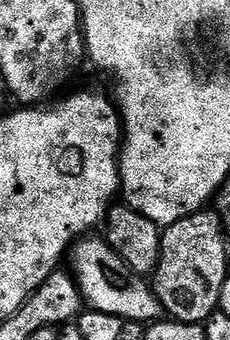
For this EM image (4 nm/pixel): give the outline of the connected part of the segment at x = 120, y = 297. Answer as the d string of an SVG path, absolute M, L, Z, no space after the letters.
M86 235L73 245L71 261L72 257L71 276L77 283L82 302L89 309L103 311L103 315L115 315L126 323L132 321L156 323L162 320L163 310L159 299L153 294L150 282L133 273L131 267L127 267L127 263L123 263L123 259L115 255L108 241L97 235Z

